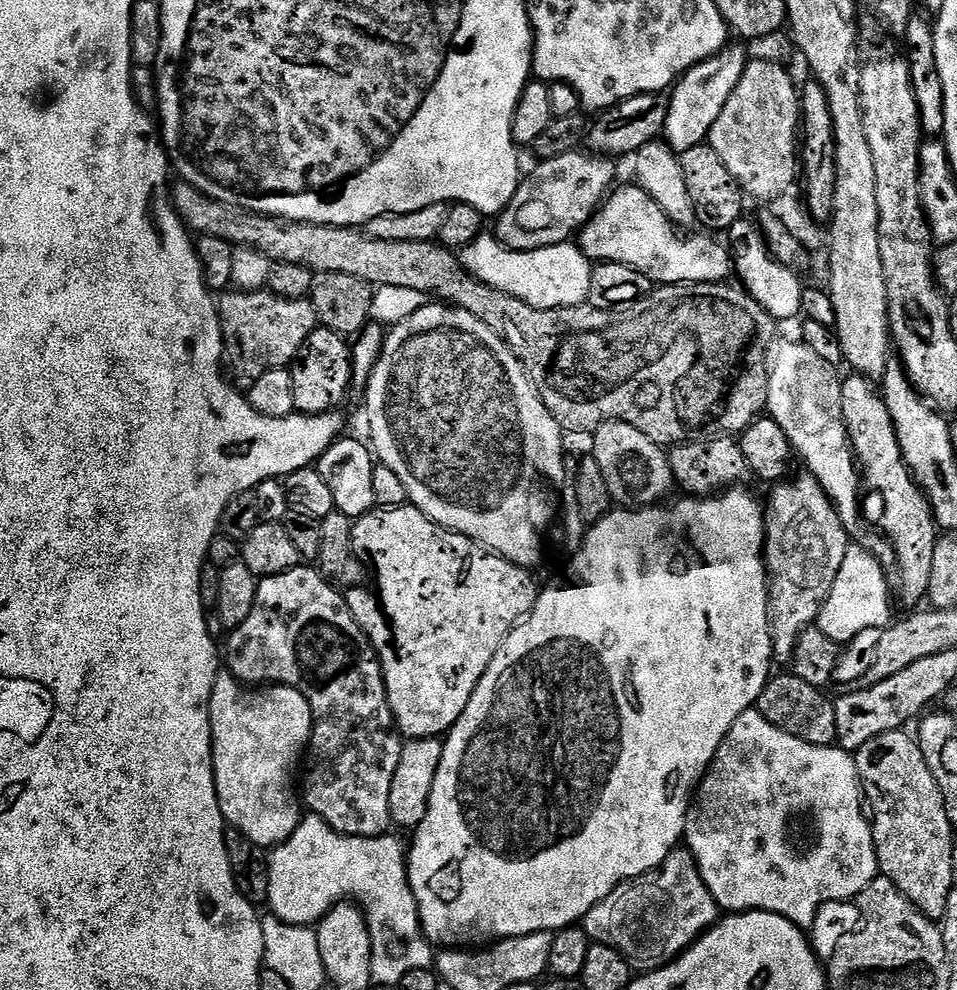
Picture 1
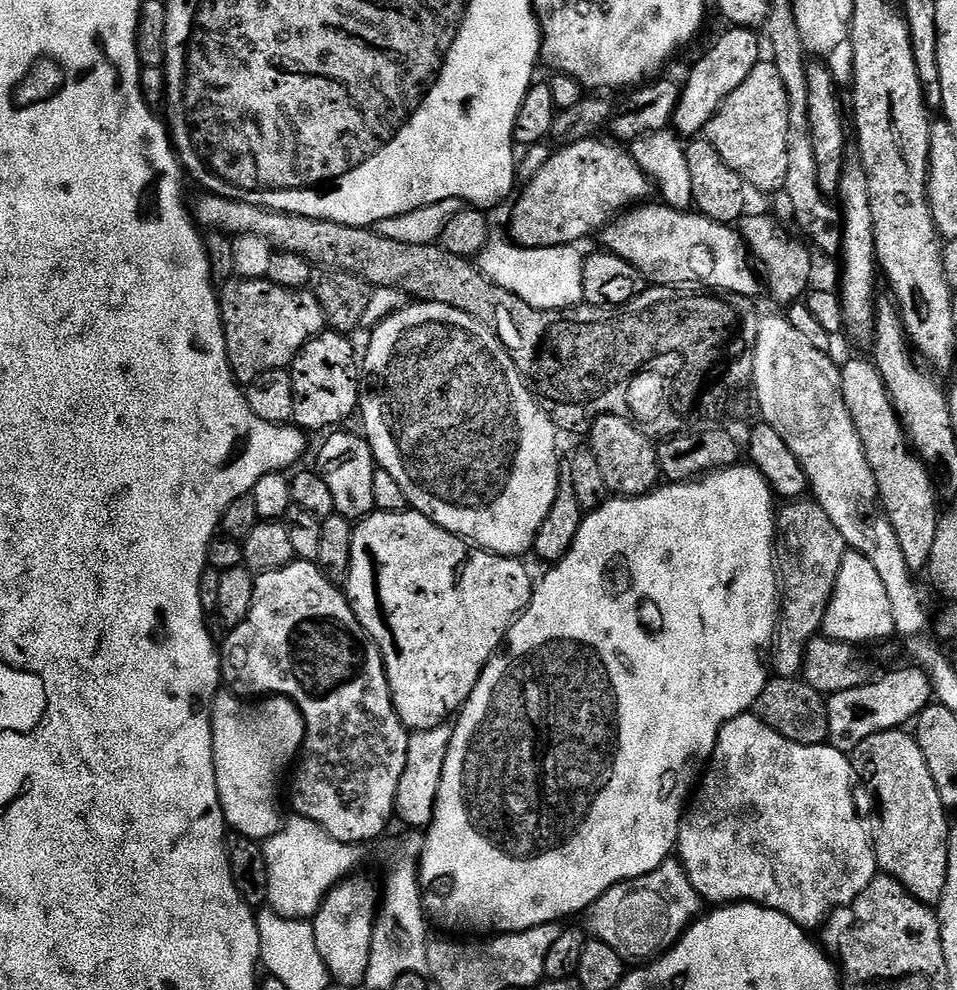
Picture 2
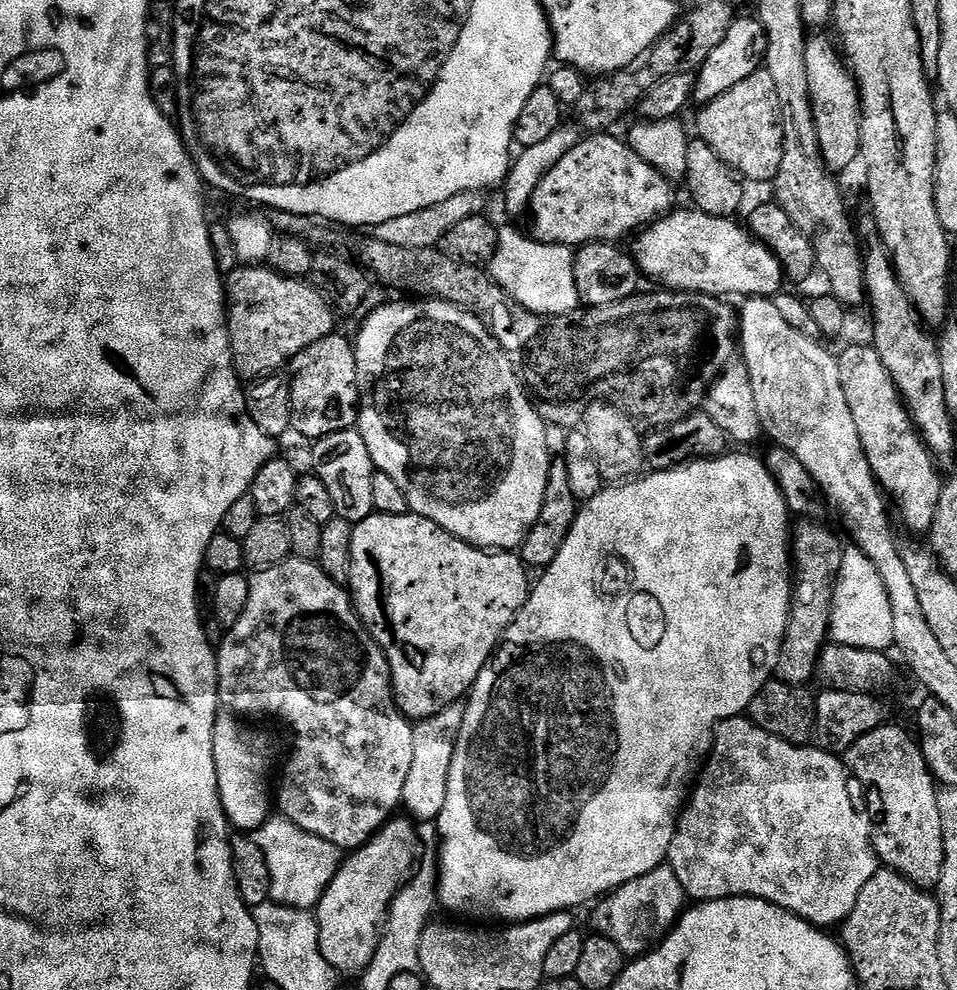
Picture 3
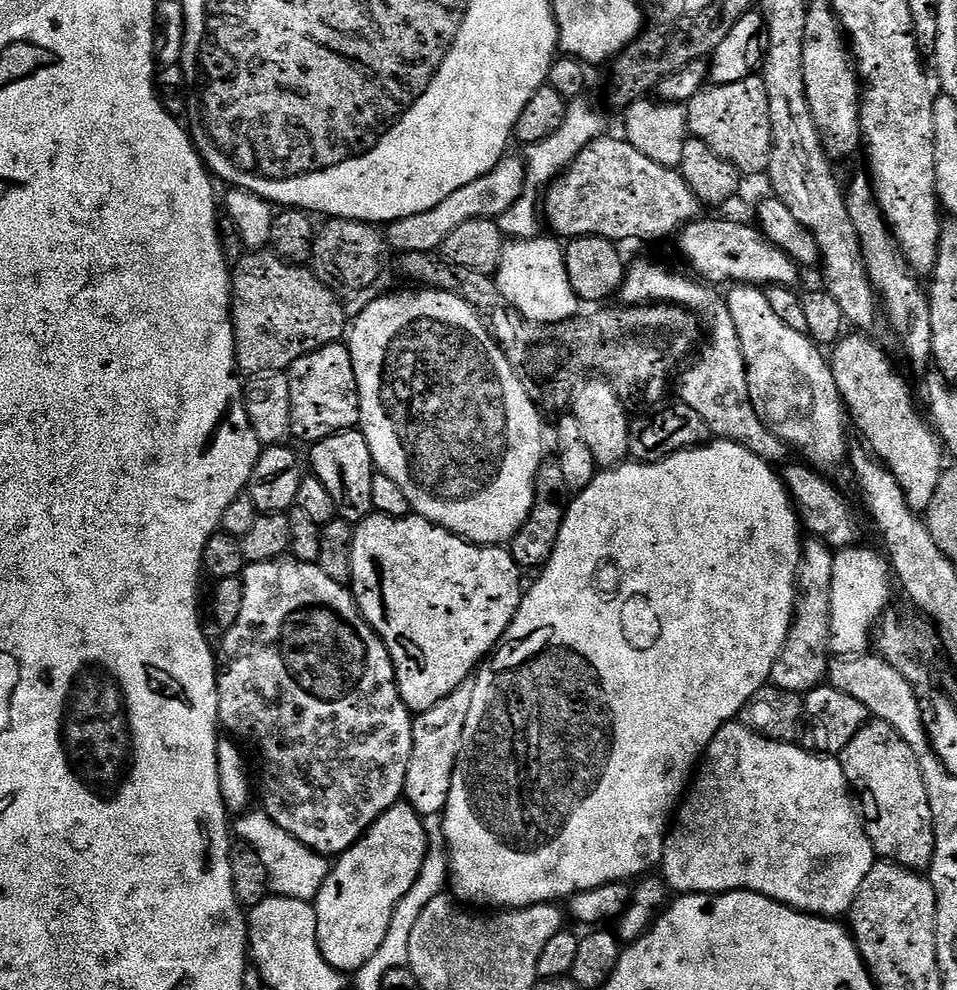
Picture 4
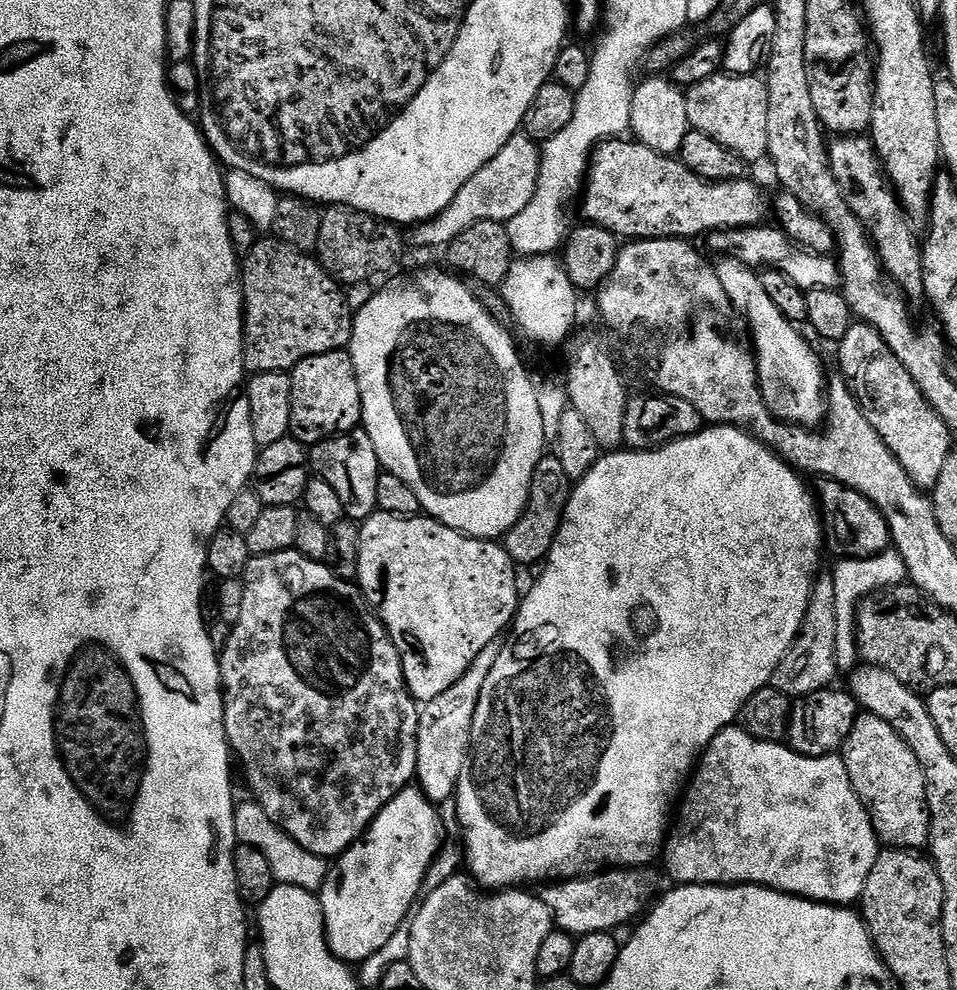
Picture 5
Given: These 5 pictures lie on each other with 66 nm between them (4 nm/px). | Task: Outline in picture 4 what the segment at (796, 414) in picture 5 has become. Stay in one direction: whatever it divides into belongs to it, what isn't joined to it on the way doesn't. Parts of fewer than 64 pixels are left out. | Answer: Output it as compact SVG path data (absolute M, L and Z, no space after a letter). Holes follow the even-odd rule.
M742 284L733 289L732 293L727 293L726 303L732 309L732 317L735 318L736 326L740 330L744 359L748 361L748 383L752 386L756 407L760 409L765 424L773 433L777 432L782 439L805 452L809 456L805 457L821 469L836 468L844 459L845 463L850 456L849 421L846 419L846 405L836 385L829 357L825 353L823 356L820 353L823 351L801 329L792 327L775 313L768 301L767 291L763 287Z

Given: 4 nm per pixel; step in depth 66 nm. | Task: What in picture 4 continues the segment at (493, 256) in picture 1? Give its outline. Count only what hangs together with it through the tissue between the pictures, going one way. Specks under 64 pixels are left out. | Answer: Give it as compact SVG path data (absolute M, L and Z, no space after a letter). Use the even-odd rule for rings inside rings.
M556 238L544 239L513 239L505 243L500 265L494 272L494 284L498 292L509 300L507 303L515 311L521 312L525 320L539 324L557 324L577 315L581 311L582 301L572 289L572 282L568 277L564 261L565 245Z

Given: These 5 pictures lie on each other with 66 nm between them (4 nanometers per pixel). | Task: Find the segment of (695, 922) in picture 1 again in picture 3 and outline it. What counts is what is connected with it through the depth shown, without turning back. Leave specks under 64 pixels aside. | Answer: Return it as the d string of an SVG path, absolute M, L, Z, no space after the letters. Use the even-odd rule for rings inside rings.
M661 866L642 874L642 878L626 882L615 892L603 897L592 910L592 924L596 927L593 929L599 935L610 938L614 946L618 946L618 950L624 952L625 957L635 958L655 948L675 928L677 920L686 911L686 897L682 890L682 882L678 882L678 874L674 874L674 870L670 867Z

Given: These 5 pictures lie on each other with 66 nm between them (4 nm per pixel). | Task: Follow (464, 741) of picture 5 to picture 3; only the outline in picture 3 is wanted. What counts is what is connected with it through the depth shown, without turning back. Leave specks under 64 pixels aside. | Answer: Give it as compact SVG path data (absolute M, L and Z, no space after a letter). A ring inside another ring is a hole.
M457 702L446 706L438 714L419 721L413 727L414 758L410 765L410 774L406 778L406 786L402 790L403 811L408 811L409 813L405 813L413 821L439 821L442 806L446 806L446 786L450 782L450 762L454 762L454 750L463 721L464 704Z

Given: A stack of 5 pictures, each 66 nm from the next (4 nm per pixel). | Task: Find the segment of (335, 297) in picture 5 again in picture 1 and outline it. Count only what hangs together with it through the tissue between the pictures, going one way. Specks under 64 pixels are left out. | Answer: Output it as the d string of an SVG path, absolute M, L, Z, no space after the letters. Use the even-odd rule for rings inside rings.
M228 290L219 297L220 329L224 339L224 360L232 367L235 387L247 390L266 374L266 370L288 368L298 350L318 326L311 299L291 300L273 292Z

